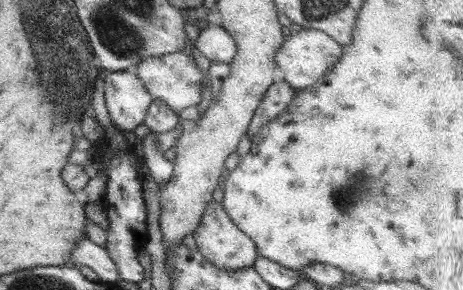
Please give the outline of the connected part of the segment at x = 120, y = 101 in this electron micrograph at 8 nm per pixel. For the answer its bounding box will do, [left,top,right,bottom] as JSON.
[103,69,153,133]

